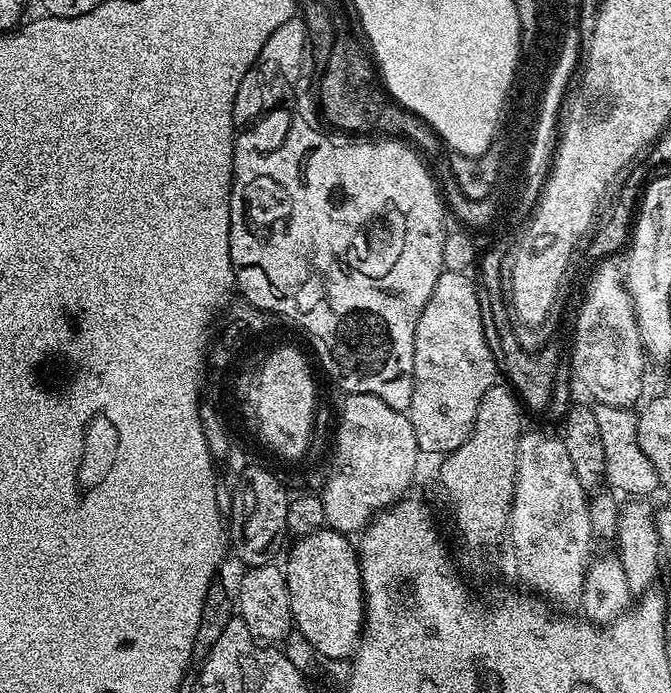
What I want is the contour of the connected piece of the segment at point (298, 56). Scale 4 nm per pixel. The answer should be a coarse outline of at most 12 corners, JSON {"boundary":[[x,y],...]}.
{"boundary":[[303,19],[238,86],[239,295],[407,413],[445,201],[340,138]]}

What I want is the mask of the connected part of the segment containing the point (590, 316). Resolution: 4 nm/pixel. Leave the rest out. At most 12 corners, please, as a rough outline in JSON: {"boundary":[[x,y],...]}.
{"boundary":[[595,265],[570,368],[595,403],[630,408],[646,353],[624,282]]}

